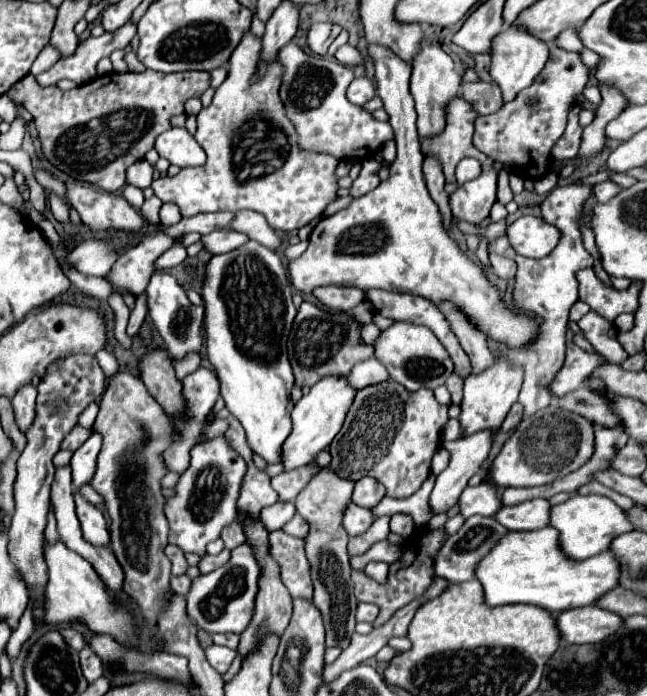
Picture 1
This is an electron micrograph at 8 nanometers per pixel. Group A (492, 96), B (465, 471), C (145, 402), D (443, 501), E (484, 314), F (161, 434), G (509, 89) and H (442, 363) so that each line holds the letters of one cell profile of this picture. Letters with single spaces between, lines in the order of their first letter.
A
B D
C F
E
G
H

